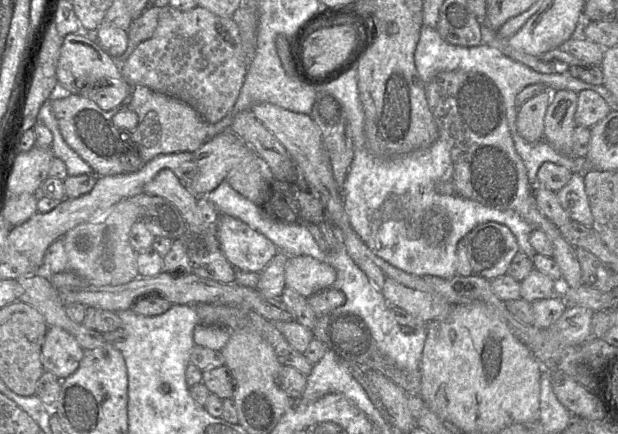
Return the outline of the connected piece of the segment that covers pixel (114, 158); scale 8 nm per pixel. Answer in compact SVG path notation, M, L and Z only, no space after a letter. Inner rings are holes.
M141 85L133 86L132 97L131 103L109 111L78 93L60 93L51 98L51 107L63 139L97 176L137 172L159 155L194 153L215 136L215 124L206 122L195 109L180 99ZM123 111L137 114L135 129L121 129L114 124L114 116Z

